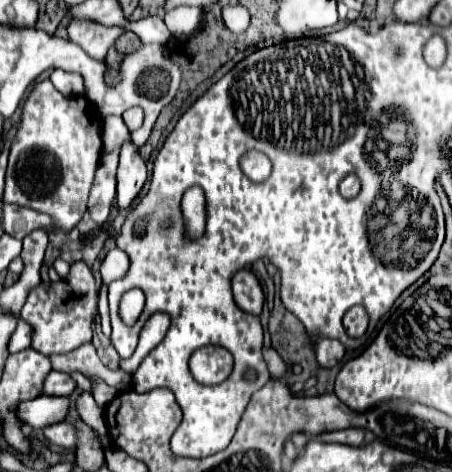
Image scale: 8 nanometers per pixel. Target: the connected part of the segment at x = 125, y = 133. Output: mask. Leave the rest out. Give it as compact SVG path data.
M109 115L103 119L101 137L103 137L103 153L109 153L109 149L121 149L121 145L131 139L127 125L117 115Z

